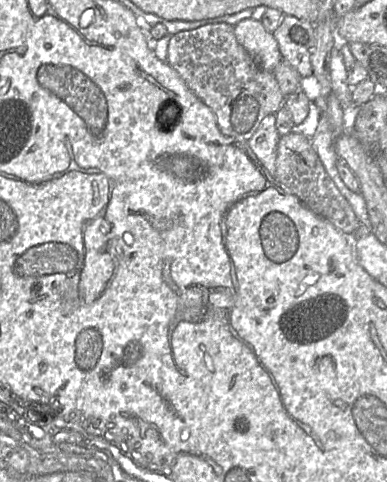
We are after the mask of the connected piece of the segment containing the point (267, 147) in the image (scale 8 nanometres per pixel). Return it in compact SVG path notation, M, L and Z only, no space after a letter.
M275 113L266 116L261 121L256 132L248 140L249 147L257 159L274 178L276 178L276 158L279 138Z

